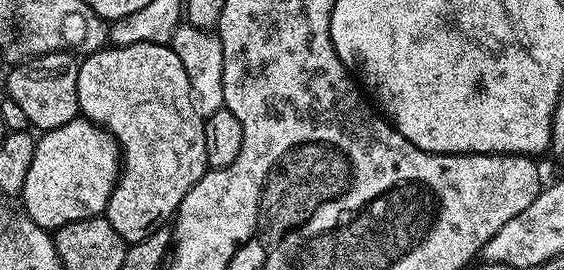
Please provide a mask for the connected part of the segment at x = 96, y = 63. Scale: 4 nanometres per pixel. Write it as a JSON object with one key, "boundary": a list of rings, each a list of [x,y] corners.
{"boundary":[[[140,43],[122,47],[106,45],[99,51],[88,52],[80,60],[77,68],[77,109],[84,118],[104,127],[113,136],[113,141],[119,148],[119,174],[105,206],[103,218],[111,225],[111,229],[115,229],[115,233],[119,233],[119,237],[125,239],[126,244],[138,243],[143,241],[143,237],[151,237],[151,233],[166,226],[176,216],[183,197],[187,197],[187,193],[202,179],[206,171],[210,170],[207,161],[207,140],[203,138],[205,121],[199,113],[195,113],[195,105],[191,105],[191,81],[187,81],[187,69],[183,69],[183,61],[175,57],[172,46],[164,43]]]}

